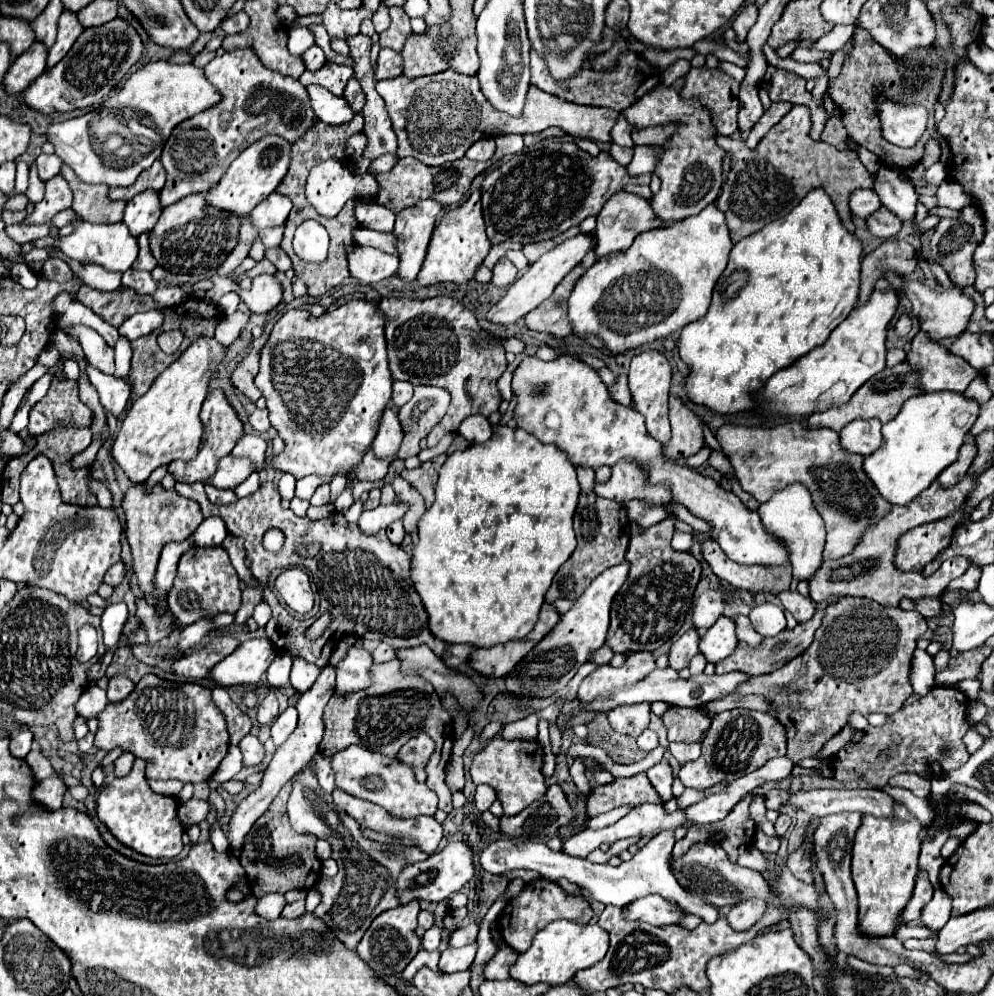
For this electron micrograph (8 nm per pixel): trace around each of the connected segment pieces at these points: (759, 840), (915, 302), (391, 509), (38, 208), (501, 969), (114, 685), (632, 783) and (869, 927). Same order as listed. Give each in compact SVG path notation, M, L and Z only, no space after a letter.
M757 829L757 833L755 833L755 845L763 853L777 853L777 849L779 849L779 837L767 837L761 829Z
M889 273L887 275L887 281L893 285L893 289L897 287L903 287L903 291L907 293L909 301L911 301L911 313L915 317L919 317L921 321L921 329L925 329L925 333L931 337L931 339L937 339L937 341L943 341L947 337L957 337L963 333L971 313L973 313L973 301L969 297L965 297L959 289L943 289L943 287L927 287L919 281L905 281L903 277L895 275L895 273Z
M393 503L393 505L379 505L377 509L371 509L371 511L363 511L357 525L363 533L377 533L381 529L387 529L389 523L393 523L395 519L401 519L405 515L407 507L403 503Z
M61 175L51 177L45 183L45 197L41 203L35 205L35 211L31 215L25 217L23 223L49 223L53 219L55 213L59 213L61 209L67 209L73 201L71 189L67 185L65 179L61 179Z
M511 947L499 949L497 955L485 965L485 979L509 979L509 969L517 959L517 951Z
M113 675L109 679L109 689L107 689L107 697L111 703L119 703L123 699L127 699L131 695L131 691L135 689L133 681L125 675Z
M639 773L633 777L617 777L607 785L591 789L591 793L587 795L587 815L595 817L621 805L635 809L643 803L663 805L663 799L657 795L647 775Z
M895 803L893 819L863 815L853 843L853 881L859 895L859 931L869 939L895 935L897 929L905 925L901 913L913 895L915 877L919 873L917 859L921 849L921 829L923 827L915 815L911 815L901 803Z

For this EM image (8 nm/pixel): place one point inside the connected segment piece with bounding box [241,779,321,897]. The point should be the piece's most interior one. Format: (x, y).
(276, 858)

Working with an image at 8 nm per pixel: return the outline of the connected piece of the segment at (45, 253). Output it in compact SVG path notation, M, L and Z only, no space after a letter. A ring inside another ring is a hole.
M33 247L29 253L23 253L25 261L45 261L51 257L51 251L59 251L57 247L43 247L43 249L37 249Z

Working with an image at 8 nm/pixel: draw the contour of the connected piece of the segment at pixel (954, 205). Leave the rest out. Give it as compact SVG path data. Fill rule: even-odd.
M945 179L941 185L939 185L939 191L937 191L937 203L941 207L951 207L951 209L963 209L971 203L973 199L969 197L969 193L965 191L965 187L961 183L953 183L949 179Z

